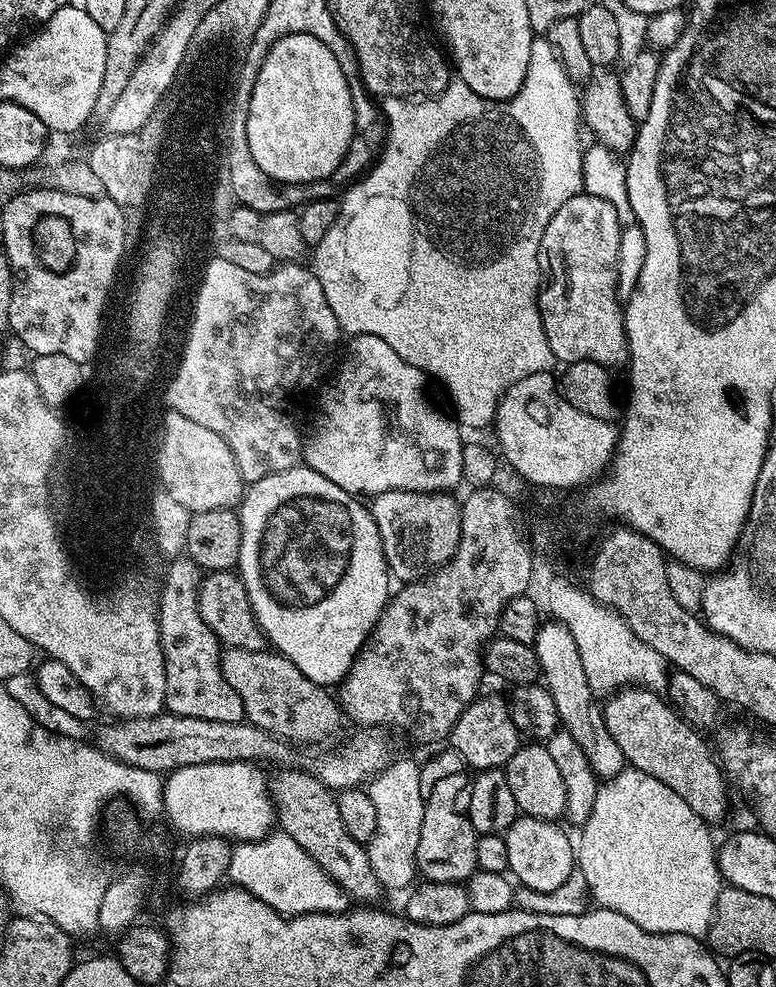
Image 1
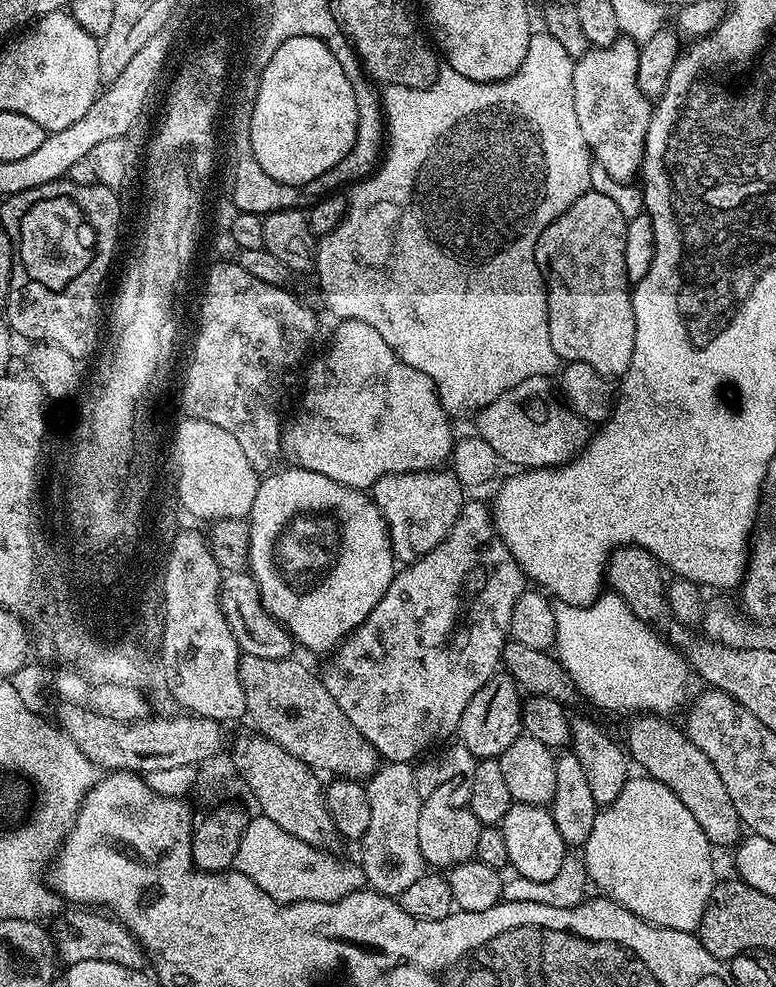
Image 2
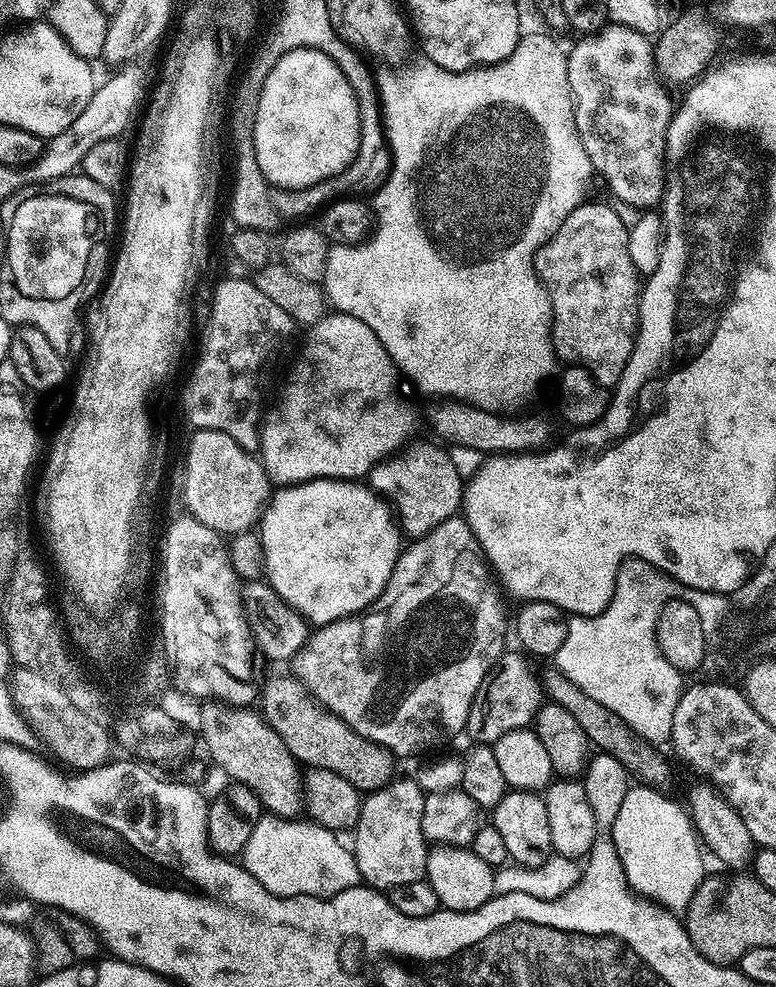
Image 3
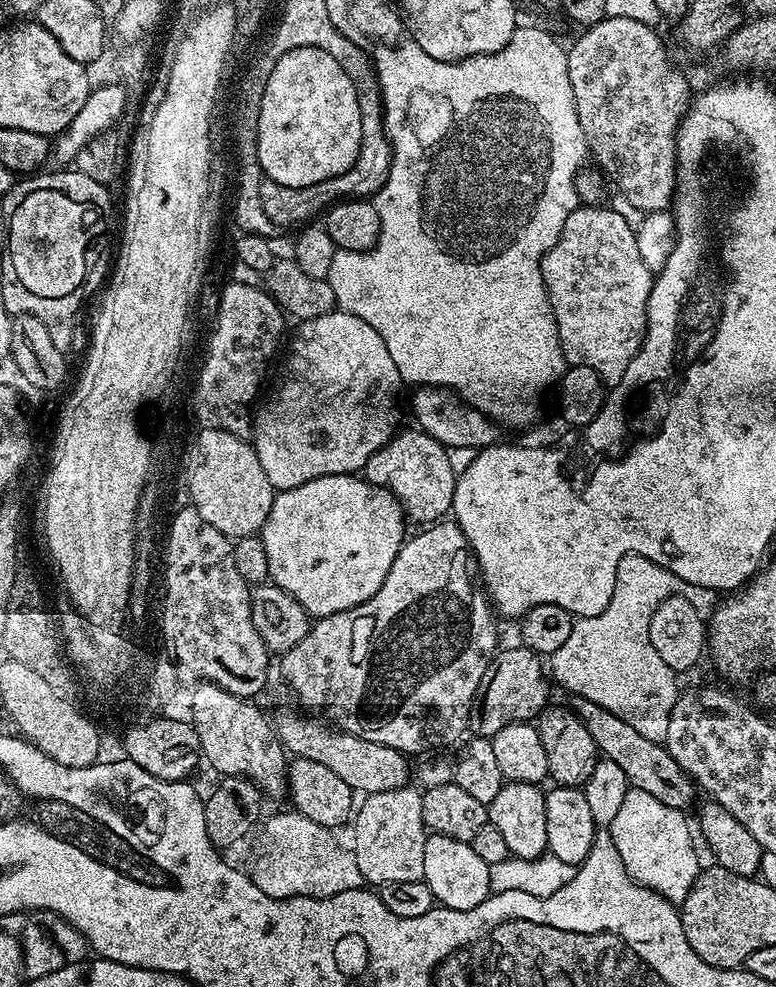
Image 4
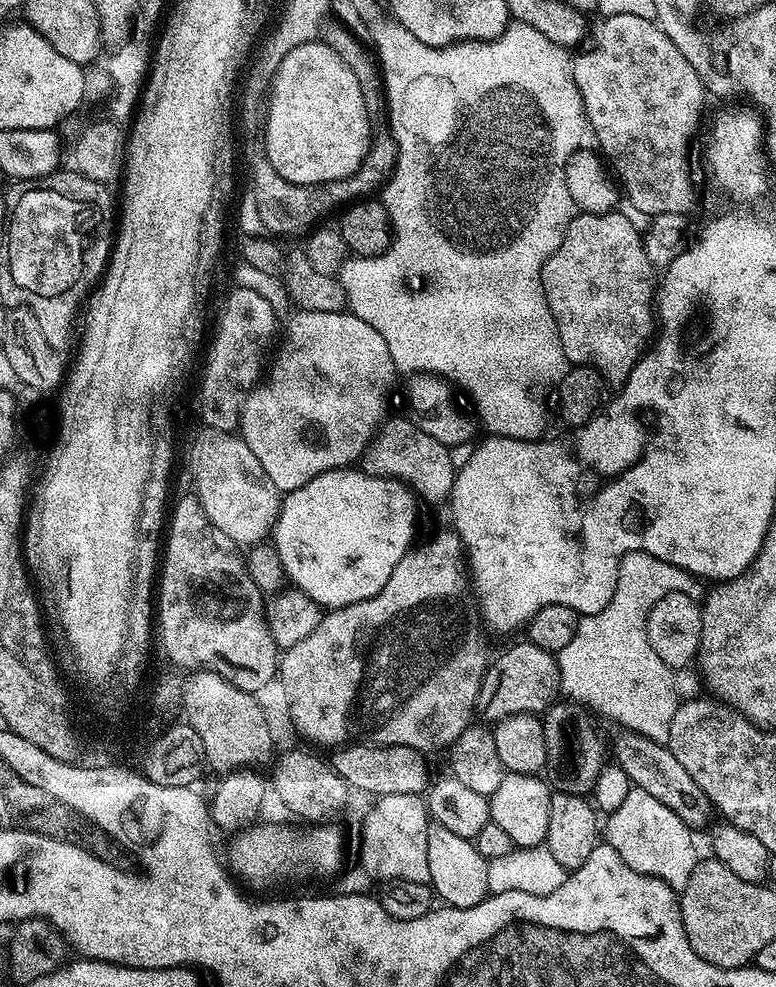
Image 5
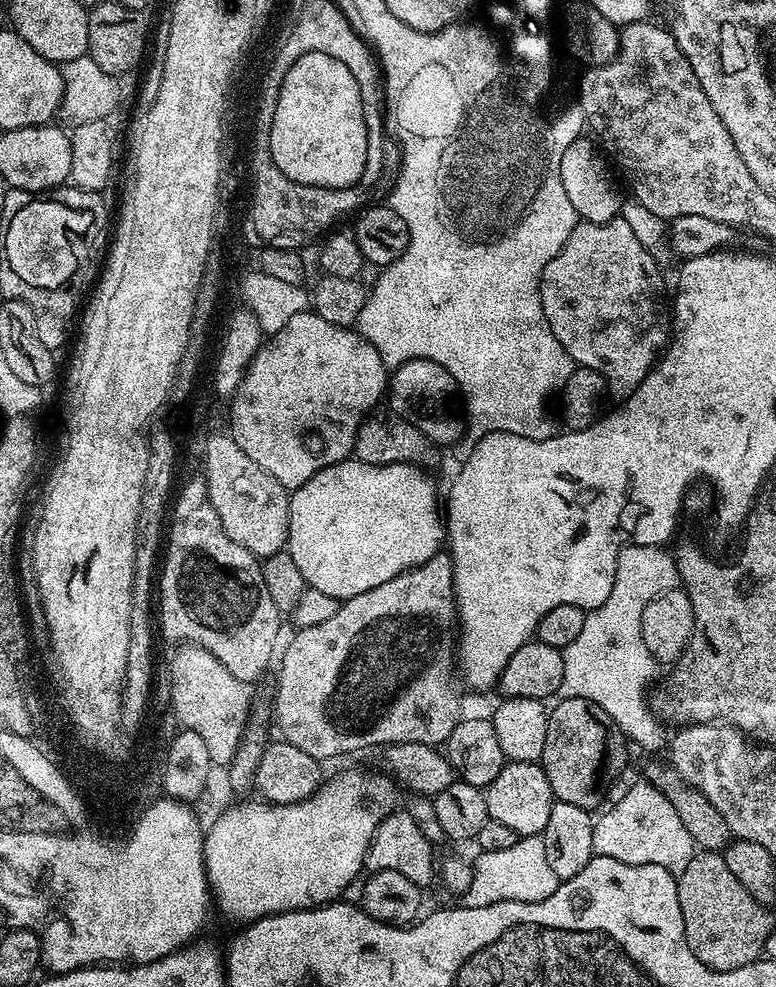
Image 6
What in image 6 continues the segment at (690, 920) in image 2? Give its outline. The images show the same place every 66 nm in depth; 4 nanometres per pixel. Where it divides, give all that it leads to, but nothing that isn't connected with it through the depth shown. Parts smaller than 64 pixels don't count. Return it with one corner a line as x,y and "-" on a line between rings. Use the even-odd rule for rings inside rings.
655,783
632,784
620,796
613,808
605,807
592,825
593,853
606,858
618,858
627,864
653,864
679,874
686,870
694,854
690,830
682,826
678,810
655,786
-
608,808
608,809
607,809
-
605,811
605,812
604,812
-
604,812
604,813
603,813

